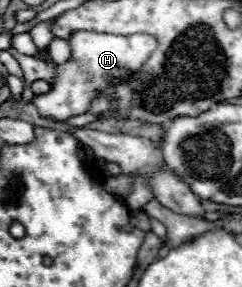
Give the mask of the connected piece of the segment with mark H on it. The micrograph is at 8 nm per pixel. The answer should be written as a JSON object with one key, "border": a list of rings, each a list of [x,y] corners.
{"border":[[[75,31],[69,39],[71,45],[71,59],[63,65],[57,65],[57,77],[51,85],[51,91],[33,99],[39,115],[43,119],[67,121],[73,115],[87,113],[89,101],[97,95],[97,91],[117,85],[131,77],[137,67],[151,55],[155,49],[155,39],[151,35],[109,35],[109,33],[95,33],[95,31]]]}

